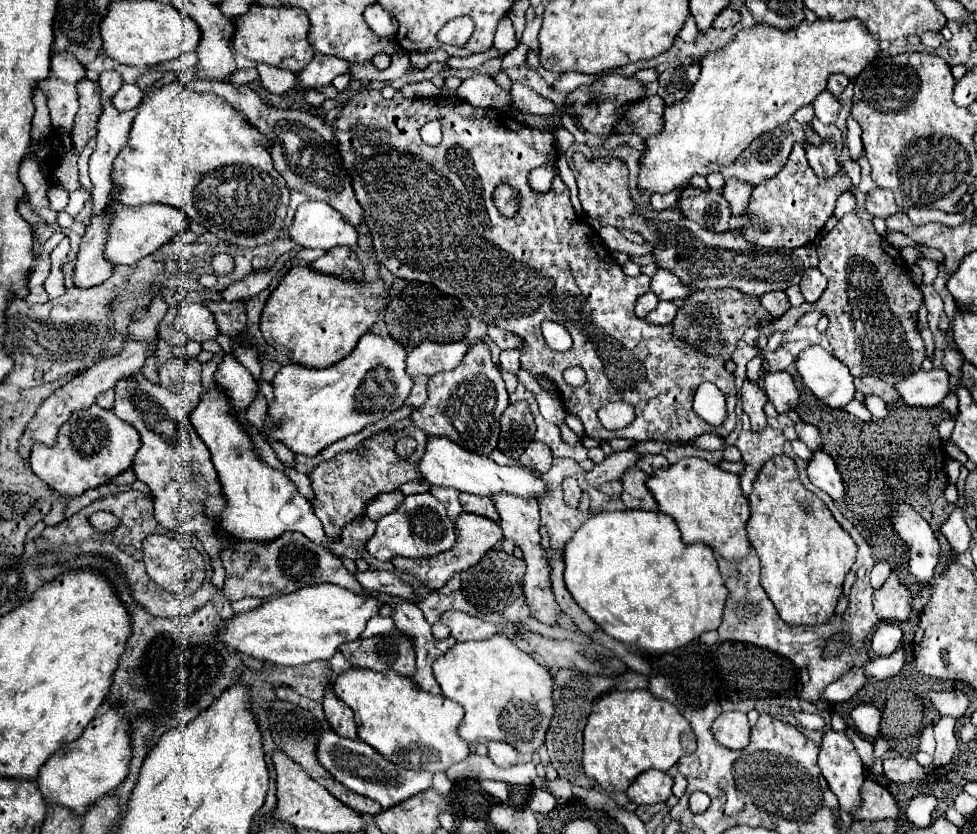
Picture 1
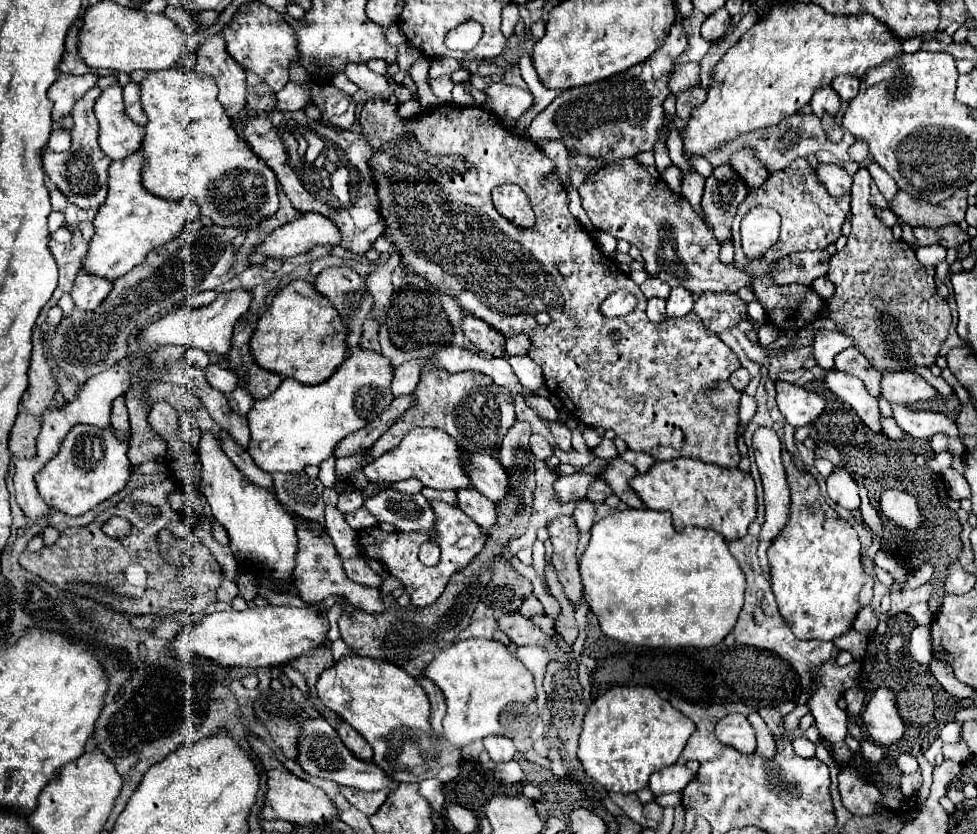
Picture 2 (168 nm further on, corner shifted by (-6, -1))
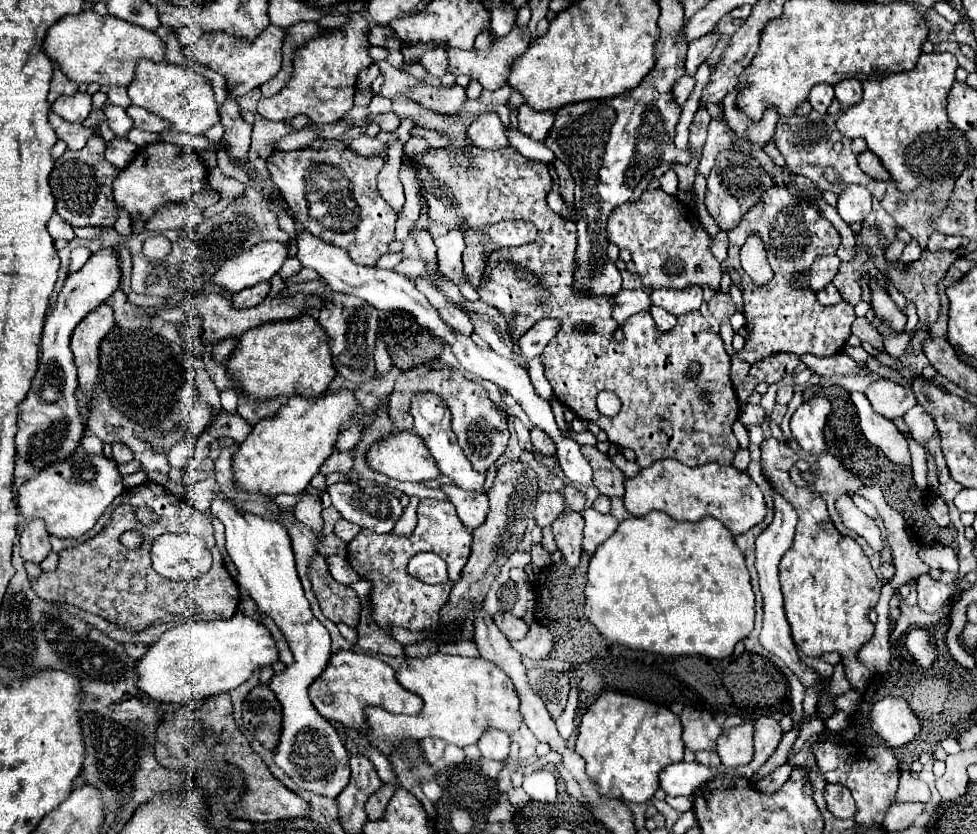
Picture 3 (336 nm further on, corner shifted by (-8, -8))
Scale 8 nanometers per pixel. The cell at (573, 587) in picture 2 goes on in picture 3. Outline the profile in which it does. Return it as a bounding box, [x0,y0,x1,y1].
[552,510,584,568]

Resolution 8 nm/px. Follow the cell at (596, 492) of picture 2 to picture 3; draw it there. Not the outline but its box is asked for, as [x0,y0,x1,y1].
[562,486,586,512]

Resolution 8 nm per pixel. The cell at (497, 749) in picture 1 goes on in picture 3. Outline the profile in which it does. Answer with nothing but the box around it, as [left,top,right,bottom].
[478,730,510,762]

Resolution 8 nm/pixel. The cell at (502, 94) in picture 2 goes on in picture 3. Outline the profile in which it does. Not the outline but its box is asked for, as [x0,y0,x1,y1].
[516,102,554,142]

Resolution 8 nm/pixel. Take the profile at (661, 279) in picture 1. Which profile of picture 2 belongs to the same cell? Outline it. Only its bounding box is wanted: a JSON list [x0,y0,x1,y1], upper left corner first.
[640,277,670,299]

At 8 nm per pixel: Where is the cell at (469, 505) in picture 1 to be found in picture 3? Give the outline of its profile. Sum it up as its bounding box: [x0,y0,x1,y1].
[442,486,488,532]

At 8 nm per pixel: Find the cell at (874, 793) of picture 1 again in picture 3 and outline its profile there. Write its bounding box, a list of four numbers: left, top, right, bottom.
[826,784,856,818]

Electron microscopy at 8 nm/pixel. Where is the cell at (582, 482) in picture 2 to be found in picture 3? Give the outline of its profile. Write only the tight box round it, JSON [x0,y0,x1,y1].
[536,492,566,528]

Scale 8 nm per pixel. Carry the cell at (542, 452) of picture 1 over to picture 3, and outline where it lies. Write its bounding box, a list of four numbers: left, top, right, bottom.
[530,428,556,456]

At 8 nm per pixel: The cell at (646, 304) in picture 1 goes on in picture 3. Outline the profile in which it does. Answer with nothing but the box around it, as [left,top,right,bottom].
[650,306,676,332]

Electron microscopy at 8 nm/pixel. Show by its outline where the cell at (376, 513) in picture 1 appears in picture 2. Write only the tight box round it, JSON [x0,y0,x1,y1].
[346,507,376,529]

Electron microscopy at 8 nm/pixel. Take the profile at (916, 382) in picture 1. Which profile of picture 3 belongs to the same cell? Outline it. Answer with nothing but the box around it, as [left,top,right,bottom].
[864,380,918,420]

